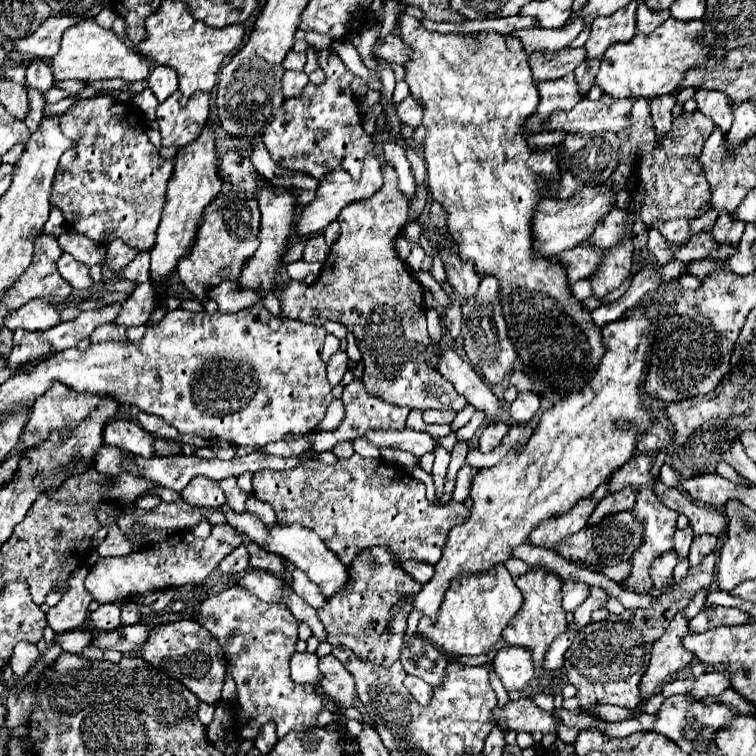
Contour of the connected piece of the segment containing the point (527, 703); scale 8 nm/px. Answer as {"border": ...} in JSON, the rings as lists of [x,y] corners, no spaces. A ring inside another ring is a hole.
{"border":[[[531,698],[511,700],[505,706],[497,704],[497,708],[493,710],[493,722],[501,730],[511,728],[517,732],[525,730],[525,732],[541,732],[541,734],[547,734],[561,724],[549,712],[535,706]]]}

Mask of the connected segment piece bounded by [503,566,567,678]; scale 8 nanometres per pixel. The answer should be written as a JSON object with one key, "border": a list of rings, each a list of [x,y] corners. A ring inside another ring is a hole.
{"border":[[[531,566],[529,572],[521,574],[515,578],[517,588],[523,594],[523,606],[521,610],[515,614],[515,618],[511,620],[511,624],[507,626],[507,630],[503,632],[503,638],[507,640],[509,646],[523,646],[529,648],[533,652],[533,660],[535,660],[535,678],[543,678],[545,672],[541,668],[545,652],[549,648],[549,644],[567,630],[567,620],[565,620],[565,610],[561,606],[561,586],[563,586],[563,578],[547,568],[541,566]]]}

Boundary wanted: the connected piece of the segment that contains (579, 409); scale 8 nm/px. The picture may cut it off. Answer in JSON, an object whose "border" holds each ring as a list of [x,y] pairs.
{"border":[[[635,308],[633,316],[627,320],[607,324],[603,328],[603,344],[607,344],[607,352],[603,354],[603,360],[599,362],[599,368],[591,376],[591,380],[583,384],[583,388],[577,394],[567,394],[553,408],[545,410],[539,420],[539,426],[535,428],[533,436],[527,440],[525,446],[511,448],[511,452],[497,466],[477,470],[471,486],[473,508],[469,520],[449,532],[449,538],[443,548],[443,558],[435,564],[435,576],[423,586],[419,594],[405,598],[413,602],[415,610],[423,610],[427,616],[435,618],[443,594],[447,592],[453,578],[457,578],[463,572],[483,572],[497,564],[503,564],[507,558],[511,558],[511,548],[523,544],[539,522],[557,516],[559,512],[563,514],[577,500],[591,496],[599,484],[609,480],[609,476],[615,470],[619,470],[633,458],[637,434],[645,432],[651,426],[649,412],[645,410],[641,400],[645,356],[651,336],[649,332],[651,322],[645,318],[641,308]]]}

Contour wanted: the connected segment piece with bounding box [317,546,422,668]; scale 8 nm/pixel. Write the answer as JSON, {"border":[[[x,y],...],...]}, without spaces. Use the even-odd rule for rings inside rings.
{"border":[[[389,546],[365,548],[359,552],[349,566],[349,580],[343,592],[331,596],[323,608],[317,610],[319,620],[325,626],[327,642],[333,648],[351,648],[359,658],[371,660],[379,666],[389,668],[399,660],[403,634],[407,628],[407,617],[393,617],[391,608],[409,593],[418,593],[422,586],[404,572],[393,558],[379,558],[379,552],[391,552]]]}

